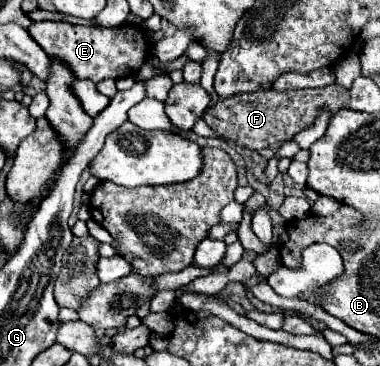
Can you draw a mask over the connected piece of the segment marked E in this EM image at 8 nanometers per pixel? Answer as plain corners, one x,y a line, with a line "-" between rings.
44,20
28,26
28,34
42,46
42,50
52,60
66,64
74,76
88,78
92,82
100,82
104,78
122,78
124,70
126,76
138,72
150,48
142,28
134,24
124,24
118,28
100,28

